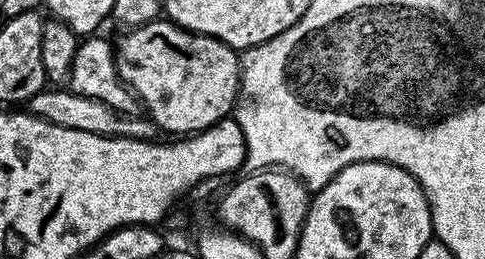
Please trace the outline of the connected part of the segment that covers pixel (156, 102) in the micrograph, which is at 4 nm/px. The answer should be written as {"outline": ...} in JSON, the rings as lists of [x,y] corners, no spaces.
{"outline":[[[158,18],[149,24],[128,29],[121,41],[116,41],[115,55],[117,72],[121,81],[129,85],[140,107],[147,111],[148,119],[158,129],[169,134],[192,134],[202,132],[220,120],[226,119],[234,111],[241,87],[241,62],[238,53],[222,40],[204,36],[198,32],[188,32],[168,18]]]}

